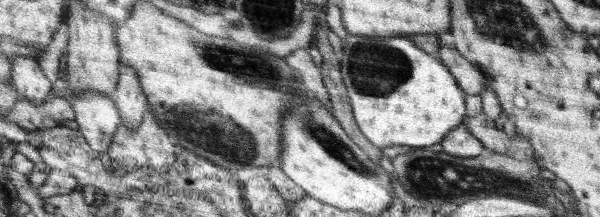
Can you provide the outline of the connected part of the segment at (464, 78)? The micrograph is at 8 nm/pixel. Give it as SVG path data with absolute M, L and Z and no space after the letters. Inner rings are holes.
M452 32L439 35L440 49L436 55L441 63L449 69L450 74L457 80L457 85L467 95L478 95L485 88L485 76L476 65L466 60L454 46Z

